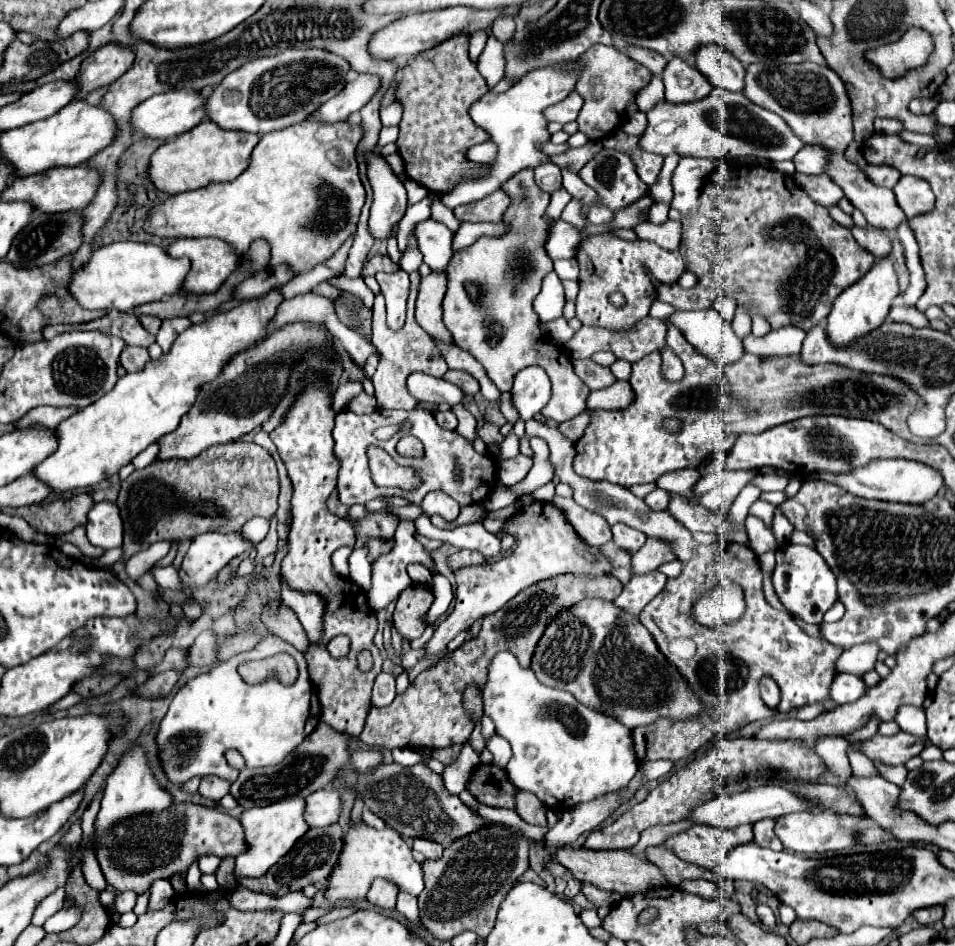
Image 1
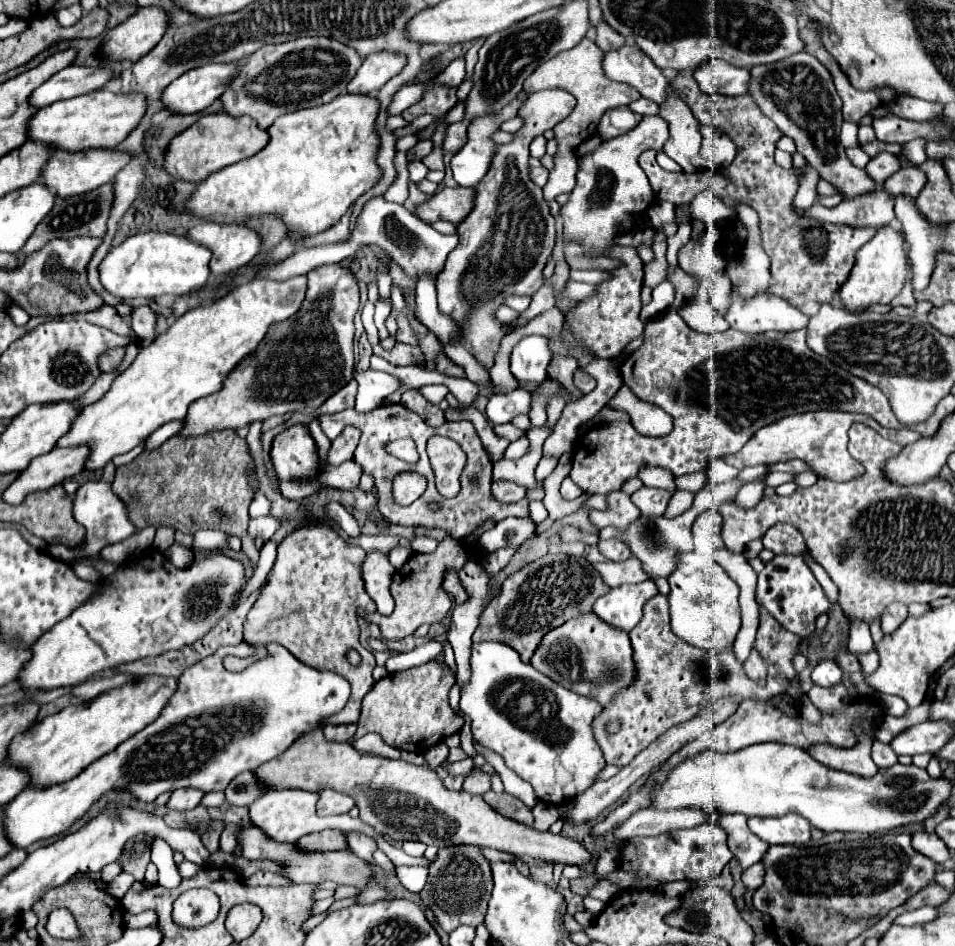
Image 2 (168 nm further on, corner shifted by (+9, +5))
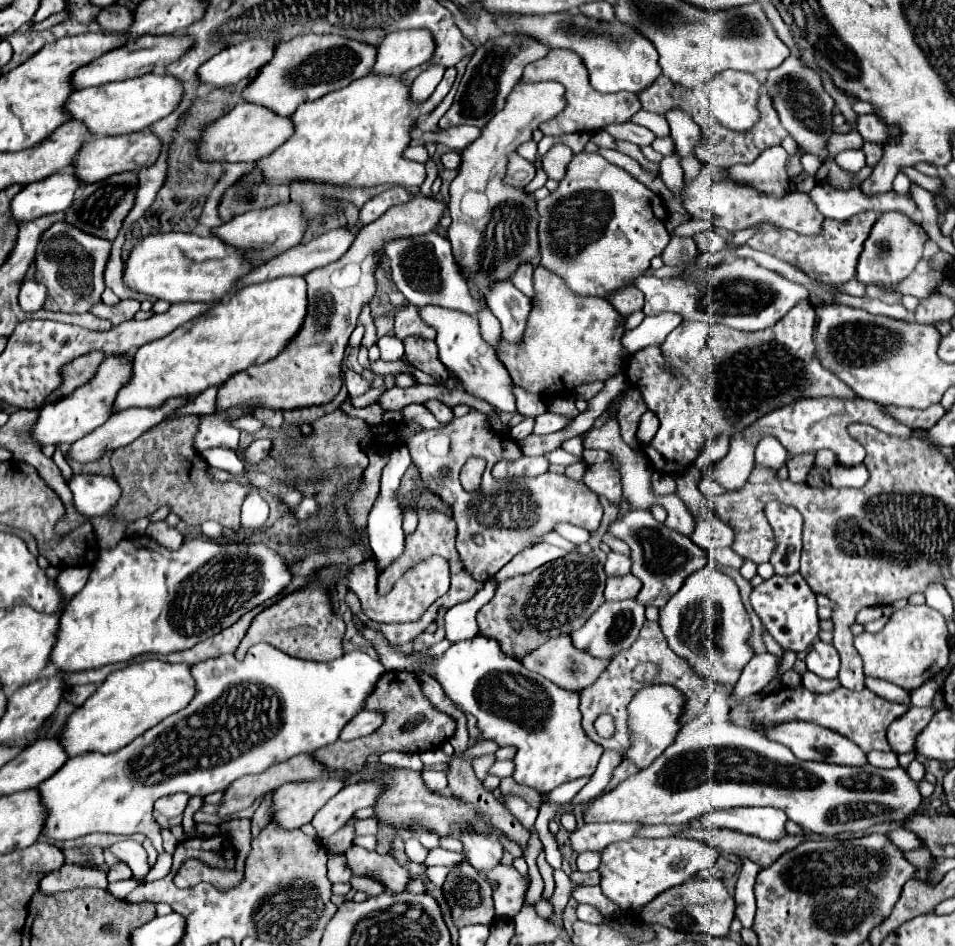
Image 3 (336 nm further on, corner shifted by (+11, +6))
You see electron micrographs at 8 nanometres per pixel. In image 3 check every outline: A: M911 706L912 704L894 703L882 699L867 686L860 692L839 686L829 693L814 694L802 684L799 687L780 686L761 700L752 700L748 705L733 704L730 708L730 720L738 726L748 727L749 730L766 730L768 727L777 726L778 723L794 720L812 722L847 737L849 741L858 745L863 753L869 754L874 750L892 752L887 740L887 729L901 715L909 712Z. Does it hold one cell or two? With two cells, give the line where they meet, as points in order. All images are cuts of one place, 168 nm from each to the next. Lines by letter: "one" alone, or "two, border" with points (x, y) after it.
A: one

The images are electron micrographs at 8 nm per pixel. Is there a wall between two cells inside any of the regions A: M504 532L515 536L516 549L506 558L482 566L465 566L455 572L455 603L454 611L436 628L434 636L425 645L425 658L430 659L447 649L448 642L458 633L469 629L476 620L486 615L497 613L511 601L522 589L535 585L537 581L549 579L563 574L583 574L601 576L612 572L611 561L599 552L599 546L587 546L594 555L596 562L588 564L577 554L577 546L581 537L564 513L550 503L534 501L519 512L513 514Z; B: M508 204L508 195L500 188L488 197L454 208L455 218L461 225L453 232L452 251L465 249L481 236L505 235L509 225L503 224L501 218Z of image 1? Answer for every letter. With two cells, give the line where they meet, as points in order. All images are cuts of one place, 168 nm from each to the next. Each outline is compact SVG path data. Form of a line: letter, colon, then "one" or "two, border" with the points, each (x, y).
A: one
B: two, border (500, 222), (465, 221), (461, 223)

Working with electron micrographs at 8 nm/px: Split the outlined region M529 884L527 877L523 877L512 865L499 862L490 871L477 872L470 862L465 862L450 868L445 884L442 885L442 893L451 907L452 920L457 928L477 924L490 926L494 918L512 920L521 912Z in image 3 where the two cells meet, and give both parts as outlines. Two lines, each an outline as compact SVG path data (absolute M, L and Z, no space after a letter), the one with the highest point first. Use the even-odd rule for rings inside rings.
M470 862L450 868L442 888L457 928L477 924L490 926L496 918L492 885Z
M500 862L490 871L480 872L480 875L492 885L496 918L512 920L517 916L525 904L525 894L530 886L527 877L523 877L512 865Z

